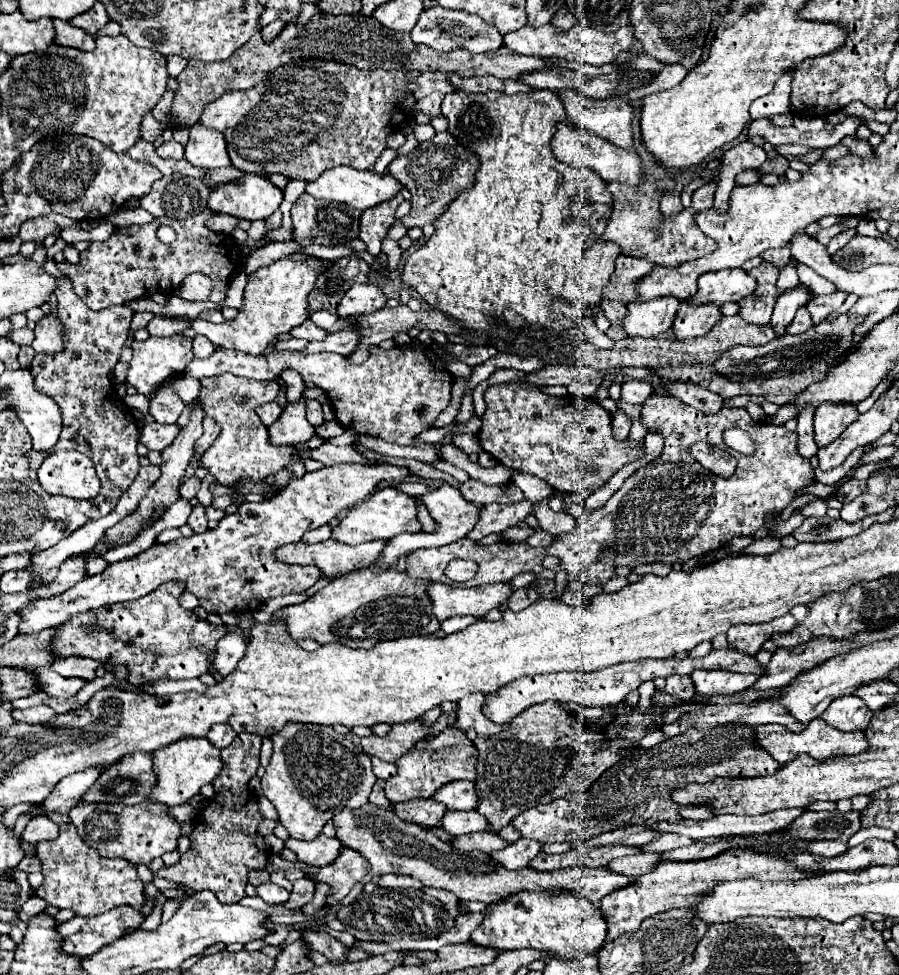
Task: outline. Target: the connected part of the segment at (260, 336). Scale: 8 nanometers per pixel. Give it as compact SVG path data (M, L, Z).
M290 256L280 258L268 268L260 268L258 272L248 276L248 284L244 290L244 306L234 322L212 324L206 320L194 320L190 328L196 334L208 336L214 346L234 348L240 352L250 352L252 356L260 356L266 352L272 342L278 340L278 334L290 332L294 326L302 324L310 318L308 312L308 294L314 288L322 264L318 260L308 260L304 264L294 262Z

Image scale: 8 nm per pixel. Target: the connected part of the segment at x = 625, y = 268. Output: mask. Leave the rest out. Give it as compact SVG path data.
M620 254L614 262L614 272L610 276L610 284L602 292L602 300L618 300L618 302L632 302L636 300L638 292L634 290L634 282L646 276L654 264L644 258L632 258Z

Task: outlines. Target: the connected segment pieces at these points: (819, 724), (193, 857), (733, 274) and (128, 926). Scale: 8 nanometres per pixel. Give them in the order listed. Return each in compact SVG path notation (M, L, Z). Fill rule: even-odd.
M822 718L812 720L812 724L806 726L804 732L794 734L788 728L780 724L766 724L766 726L756 726L756 744L768 750L774 760L780 764L786 764L788 760L794 760L800 754L810 754L816 760L826 760L836 754L860 754L868 750L868 738L864 738L864 732L840 732L832 726L828 726Z
M238 734L236 740L222 750L224 768L220 776L214 780L216 796L208 800L208 808L198 814L194 834L190 836L192 844L186 854L180 856L180 862L172 868L162 868L158 874L170 882L178 882L190 886L192 890L210 890L220 898L224 904L236 904L246 894L244 888L248 884L246 874L250 870L260 870L266 866L268 850L258 836L258 824L262 816L258 812L256 796L248 792L248 780L256 776L258 770L258 756L260 756L260 742L262 738L256 734ZM198 834L206 834L200 838Z
M724 268L720 272L708 272L698 280L698 292L690 298L692 304L724 304L740 302L750 296L756 288L756 278L752 278L744 268Z
M112 908L112 912L94 916L88 920L84 930L68 936L62 944L64 952L76 954L76 956L90 956L92 952L98 952L104 944L110 944L112 940L120 940L120 936L140 930L144 922L144 914L136 908Z

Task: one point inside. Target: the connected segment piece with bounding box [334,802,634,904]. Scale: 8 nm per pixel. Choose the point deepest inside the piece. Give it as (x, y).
(392, 846)

